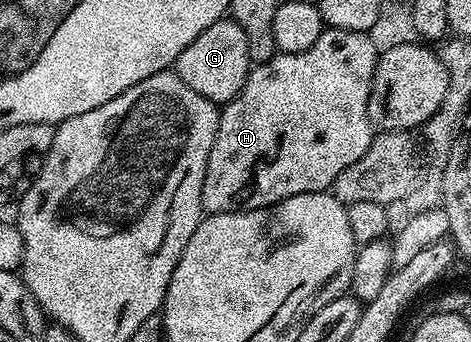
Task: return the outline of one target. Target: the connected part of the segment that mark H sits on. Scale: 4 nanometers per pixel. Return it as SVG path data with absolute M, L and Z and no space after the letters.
M326 27L323 28L320 39L316 39L316 43L312 43L312 47L308 47L308 51L278 53L272 59L268 59L268 63L254 65L251 68L244 87L220 109L216 139L212 143L212 151L208 155L204 187L202 188L202 207L207 214L243 213L249 209L268 209L272 205L279 205L281 201L292 195L325 193L333 186L336 175L340 175L340 171L344 171L344 167L356 163L356 159L360 159L360 155L364 155L364 151L368 151L372 139L376 136L375 127L368 119L368 95L380 52L379 46L374 46L372 38L370 33L340 31Z

